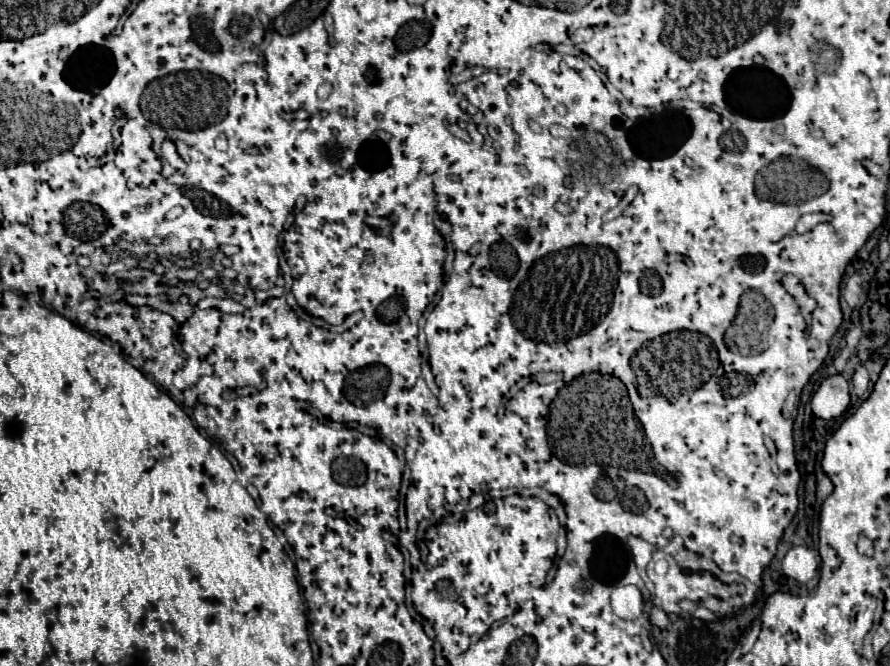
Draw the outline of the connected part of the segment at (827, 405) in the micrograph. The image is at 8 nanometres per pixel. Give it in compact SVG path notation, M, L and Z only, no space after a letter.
M842 374L828 376L810 400L812 412L824 420L842 416L844 410L848 408L848 404L850 404L848 380Z

